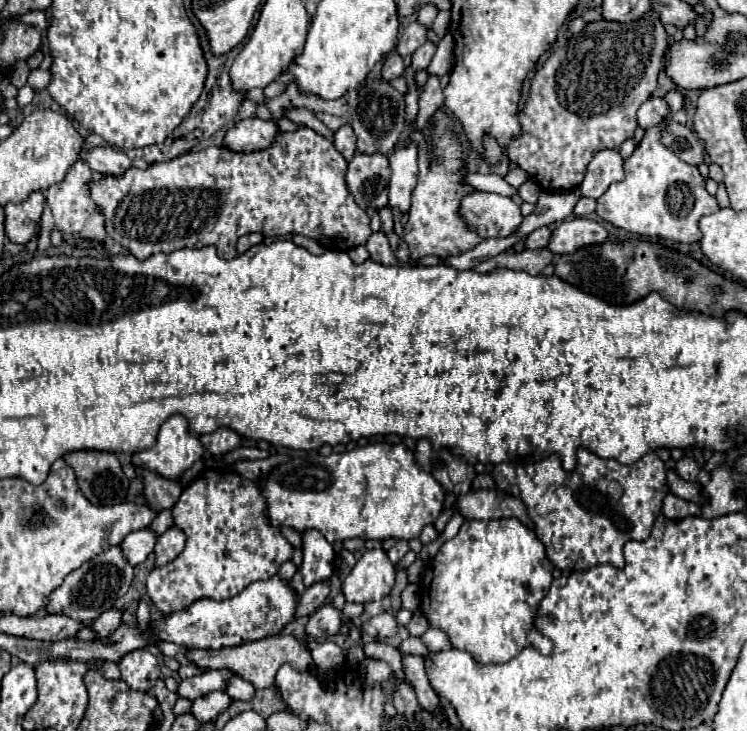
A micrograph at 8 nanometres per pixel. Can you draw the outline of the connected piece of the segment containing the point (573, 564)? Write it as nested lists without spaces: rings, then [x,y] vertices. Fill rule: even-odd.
[[[649,451],[633,465],[621,465],[615,459],[603,459],[595,453],[577,453],[575,471],[567,473],[557,455],[531,465],[495,465],[493,479],[497,489],[521,497],[529,519],[535,525],[539,541],[547,549],[549,561],[559,569],[585,571],[599,563],[623,567],[623,545],[631,539],[643,541],[651,535],[655,517],[661,513],[663,497],[669,493],[665,481],[665,463]],[[619,481],[623,495],[611,499],[607,485]]]

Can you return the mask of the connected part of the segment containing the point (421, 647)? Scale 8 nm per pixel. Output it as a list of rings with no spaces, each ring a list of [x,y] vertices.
[[[413,636],[405,639],[401,643],[399,650],[404,653],[413,653],[416,655],[426,655],[428,653],[428,649],[421,639]]]

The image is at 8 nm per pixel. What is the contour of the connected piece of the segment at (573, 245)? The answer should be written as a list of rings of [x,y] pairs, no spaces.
[[[571,217],[551,231],[551,241],[547,249],[551,253],[565,255],[565,253],[573,253],[583,245],[603,243],[605,239],[607,239],[607,231],[601,223],[587,217]]]

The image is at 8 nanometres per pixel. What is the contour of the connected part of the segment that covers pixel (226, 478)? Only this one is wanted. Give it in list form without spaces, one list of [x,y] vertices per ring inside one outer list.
[[[227,469],[205,471],[201,477],[197,477],[191,485],[183,489],[179,501],[173,505],[171,511],[173,527],[181,529],[187,537],[185,549],[171,563],[153,569],[147,577],[147,599],[163,615],[181,611],[189,607],[193,601],[199,601],[201,597],[209,597],[213,601],[227,601],[229,597],[241,593],[241,589],[245,589],[247,585],[277,575],[279,567],[293,555],[291,543],[281,535],[279,529],[275,529],[267,521],[265,501],[259,493],[259,487],[233,471]]]

